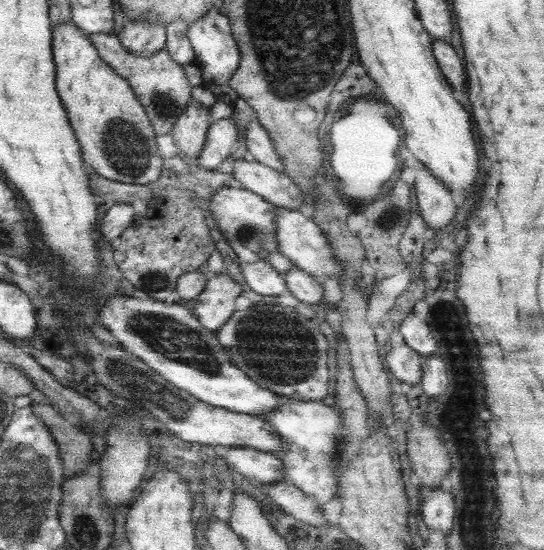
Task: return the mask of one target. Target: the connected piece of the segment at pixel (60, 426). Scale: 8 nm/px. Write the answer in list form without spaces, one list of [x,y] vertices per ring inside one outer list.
[[[31,401],[28,407],[32,413],[49,429],[58,448],[64,478],[78,470],[84,469],[90,463],[92,452],[89,437],[81,428],[62,416],[50,403]]]

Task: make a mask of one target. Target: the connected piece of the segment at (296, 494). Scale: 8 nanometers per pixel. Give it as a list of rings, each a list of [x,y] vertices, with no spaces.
[[[279,479],[265,488],[265,494],[275,506],[279,506],[293,520],[301,520],[307,526],[327,524],[321,514],[320,506],[315,500],[307,496],[302,490],[295,488],[291,483]]]

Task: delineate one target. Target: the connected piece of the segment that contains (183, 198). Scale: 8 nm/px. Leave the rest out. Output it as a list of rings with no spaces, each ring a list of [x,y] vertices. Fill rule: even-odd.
[[[186,188],[157,189],[156,198],[147,202],[145,212],[135,215],[113,244],[113,260],[123,278],[135,288],[133,298],[164,298],[175,290],[177,278],[196,271],[213,252],[214,245],[204,221],[206,213],[195,198]]]

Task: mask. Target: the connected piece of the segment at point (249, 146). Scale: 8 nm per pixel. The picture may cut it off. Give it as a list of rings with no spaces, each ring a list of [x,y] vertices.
[[[254,118],[243,129],[243,140],[248,159],[282,172],[282,164],[273,148],[272,140],[267,131]]]

